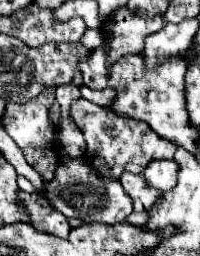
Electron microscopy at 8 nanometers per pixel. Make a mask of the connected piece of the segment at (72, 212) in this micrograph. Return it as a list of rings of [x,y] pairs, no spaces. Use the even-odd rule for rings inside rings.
[[[60,158],[56,178],[50,184],[46,184],[46,198],[66,218],[78,218],[84,224],[118,224],[126,222],[126,218],[132,214],[132,198],[126,194],[120,180],[96,174],[96,170],[92,170],[92,166],[84,162],[84,158]]]

